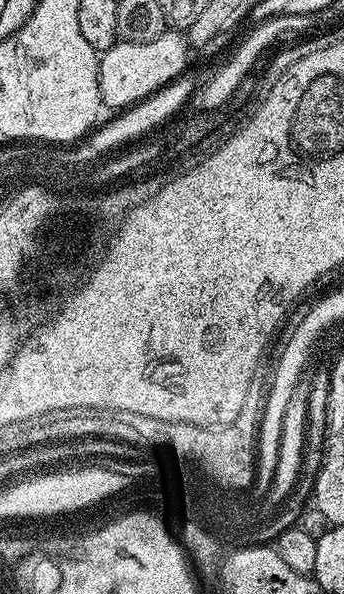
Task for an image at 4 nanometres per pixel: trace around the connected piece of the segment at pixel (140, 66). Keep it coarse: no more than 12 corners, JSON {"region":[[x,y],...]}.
{"region":[[167,31],[119,39],[98,58],[107,110],[129,109],[186,70],[188,41]]}

